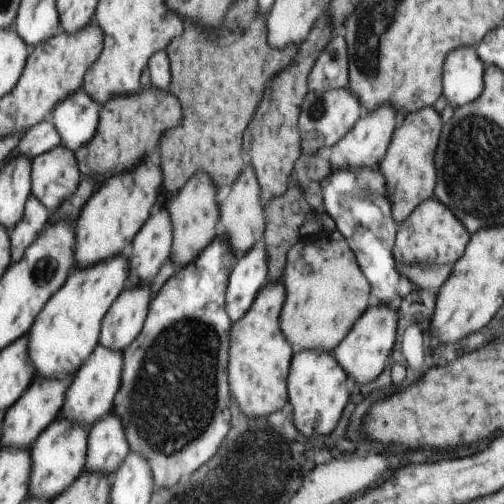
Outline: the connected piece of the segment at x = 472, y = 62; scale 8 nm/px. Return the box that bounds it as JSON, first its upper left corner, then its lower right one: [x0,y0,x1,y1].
[443,48,485,108]

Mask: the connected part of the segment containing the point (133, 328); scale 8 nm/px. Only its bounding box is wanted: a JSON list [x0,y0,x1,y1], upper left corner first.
[101,282,149,350]

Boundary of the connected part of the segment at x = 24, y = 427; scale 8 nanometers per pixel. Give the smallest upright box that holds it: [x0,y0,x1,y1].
[1,374,75,448]

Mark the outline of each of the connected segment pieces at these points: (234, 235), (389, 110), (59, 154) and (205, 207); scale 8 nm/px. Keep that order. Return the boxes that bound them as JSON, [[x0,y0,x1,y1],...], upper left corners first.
[[221,167,263,258],[325,104,397,171],[30,145,81,213],[165,172,217,268]]

